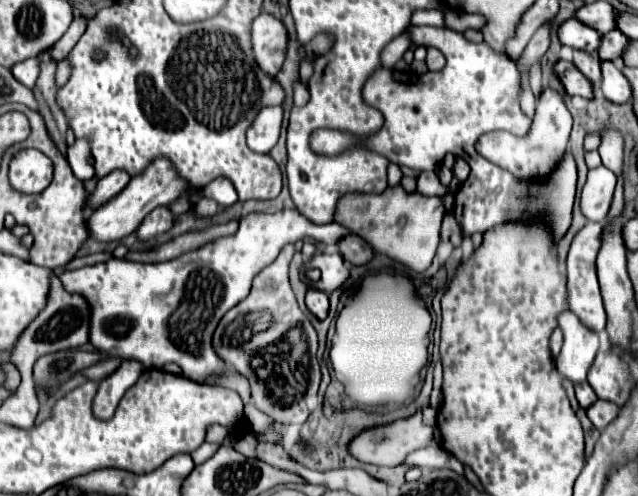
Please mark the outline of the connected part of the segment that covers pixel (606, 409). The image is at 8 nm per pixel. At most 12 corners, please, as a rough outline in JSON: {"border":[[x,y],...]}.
{"border":[[596,400],[588,418],[598,430],[618,416],[616,404]]}

